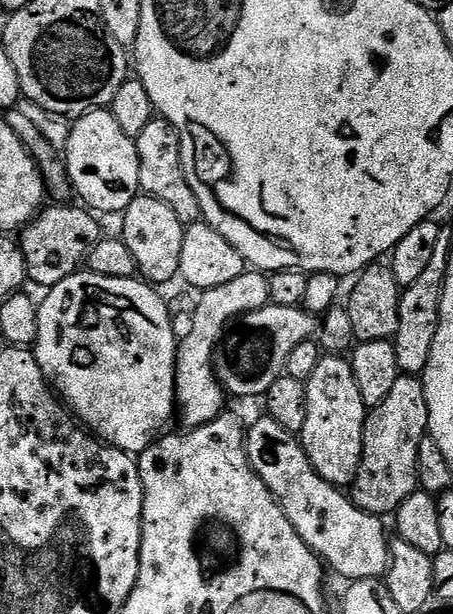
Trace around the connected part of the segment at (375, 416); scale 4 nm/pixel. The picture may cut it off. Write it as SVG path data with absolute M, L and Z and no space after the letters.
M403 376L395 380L387 400L372 407L365 419L365 451L355 482L361 486L377 486L381 493L381 506L389 512L396 512L399 504L418 489L417 449L427 437L428 425L425 383L417 376Z

